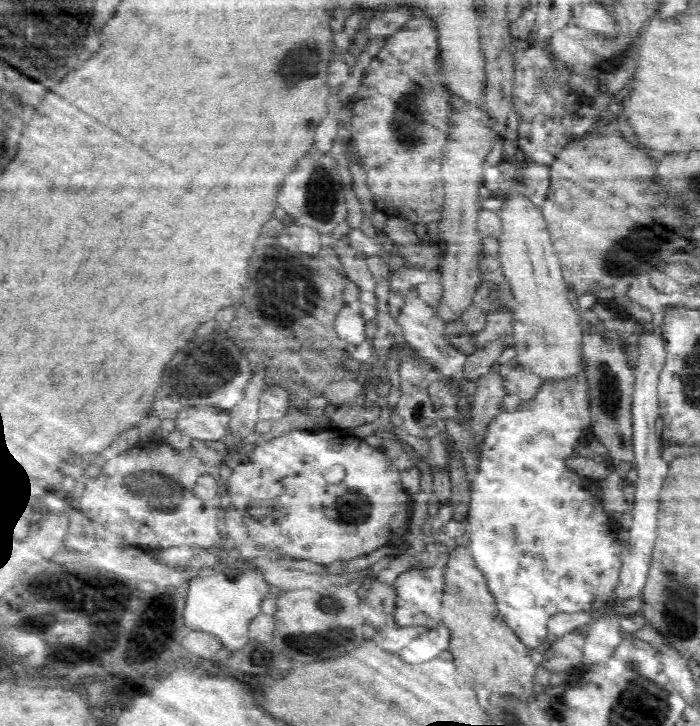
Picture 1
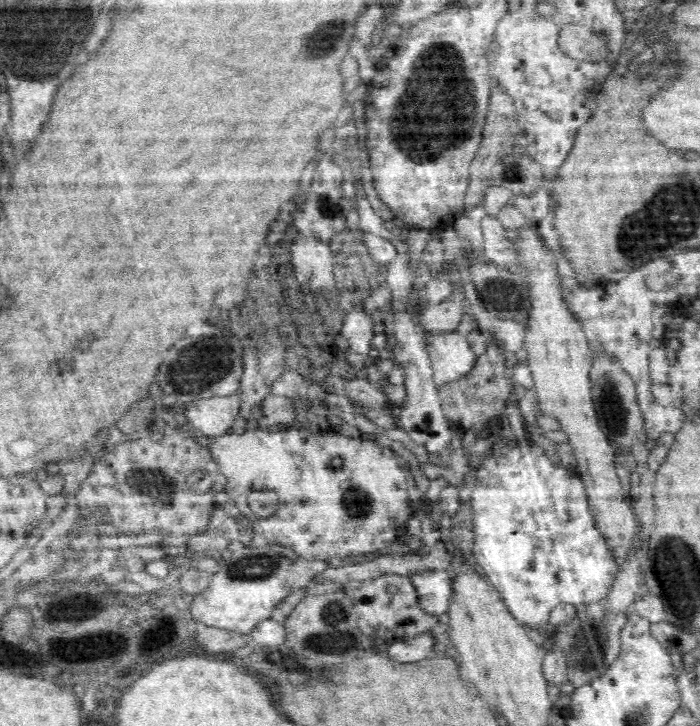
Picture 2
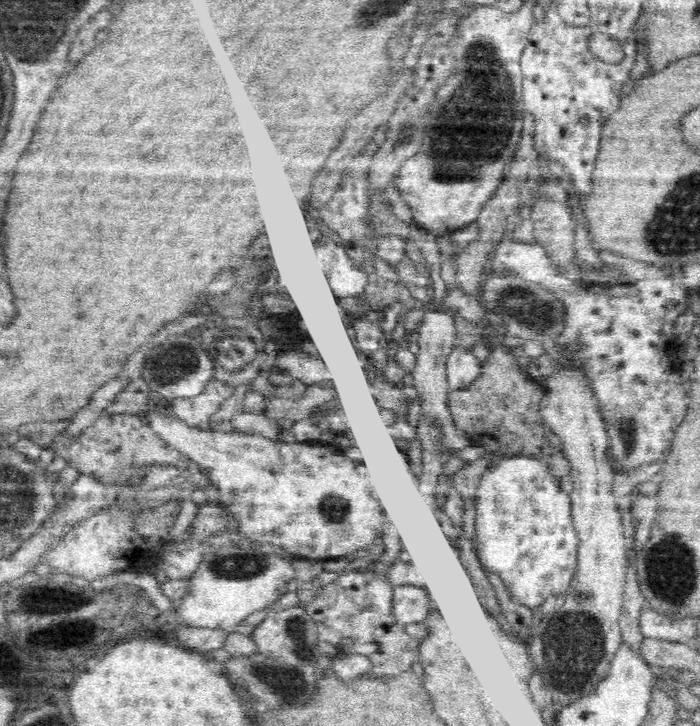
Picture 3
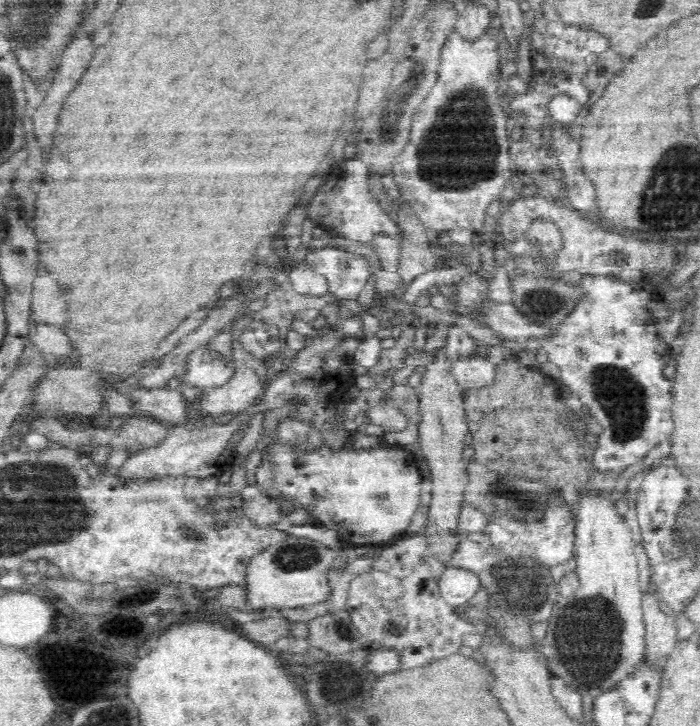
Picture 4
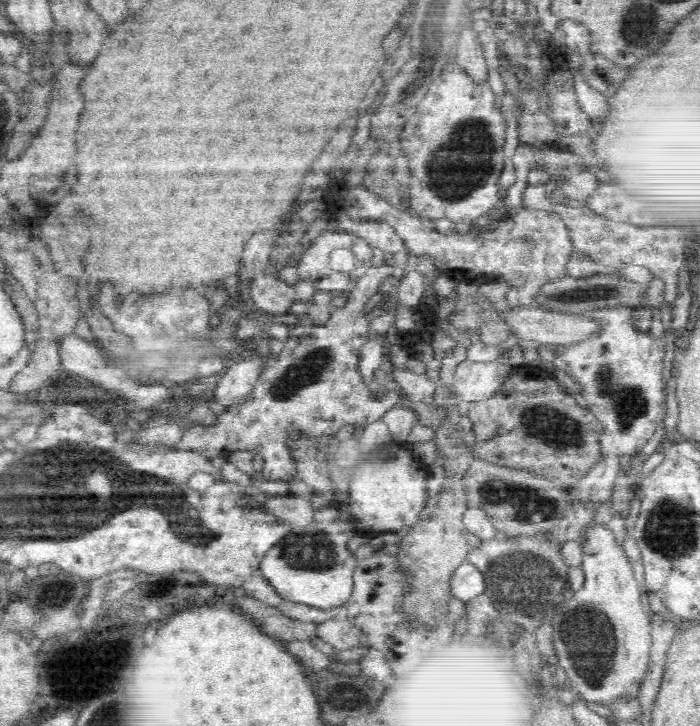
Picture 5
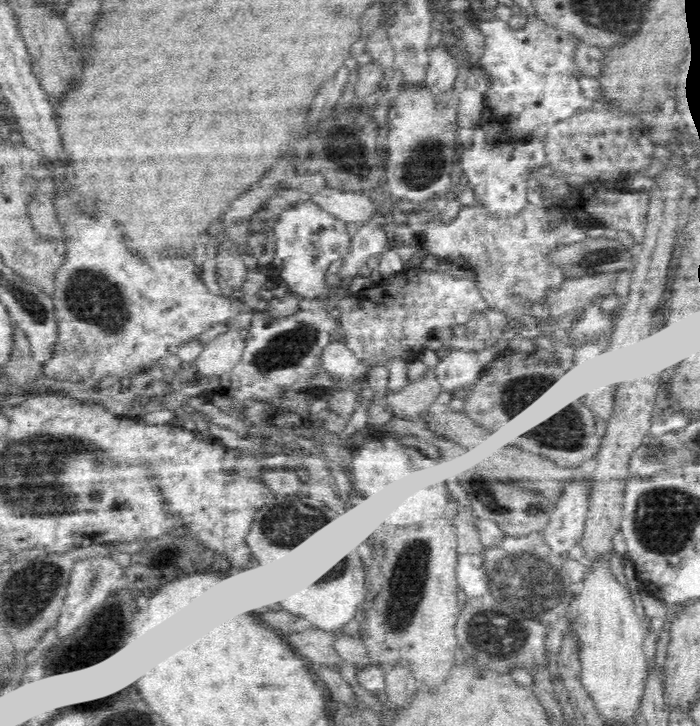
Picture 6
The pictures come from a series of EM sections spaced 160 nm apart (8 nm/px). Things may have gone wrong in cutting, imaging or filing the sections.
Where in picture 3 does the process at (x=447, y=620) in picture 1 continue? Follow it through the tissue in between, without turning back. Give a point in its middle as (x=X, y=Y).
(x=469, y=684)

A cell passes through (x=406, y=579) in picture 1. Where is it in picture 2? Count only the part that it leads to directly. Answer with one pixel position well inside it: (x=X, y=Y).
(x=436, y=587)

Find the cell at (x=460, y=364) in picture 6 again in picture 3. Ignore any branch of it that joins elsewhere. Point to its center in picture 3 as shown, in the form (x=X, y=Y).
(x=464, y=369)

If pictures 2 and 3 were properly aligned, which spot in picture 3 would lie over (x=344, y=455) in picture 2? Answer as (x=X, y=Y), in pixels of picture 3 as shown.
(x=315, y=463)

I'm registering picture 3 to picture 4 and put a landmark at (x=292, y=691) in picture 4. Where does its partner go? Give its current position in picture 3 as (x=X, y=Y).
(x=248, y=696)

